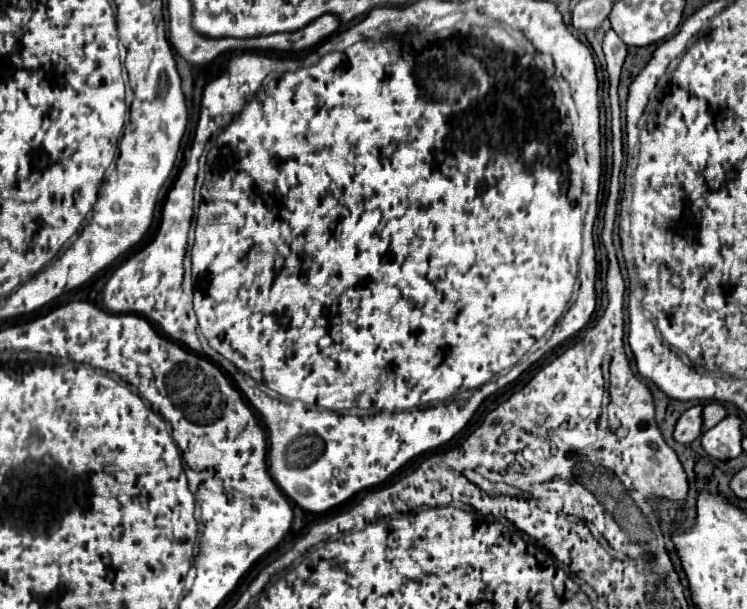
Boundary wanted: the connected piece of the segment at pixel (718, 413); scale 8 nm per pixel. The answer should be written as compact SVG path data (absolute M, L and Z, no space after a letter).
M707 403L705 409L703 409L703 427L705 427L705 431L715 427L725 415L727 415L725 405L721 405L721 403Z

